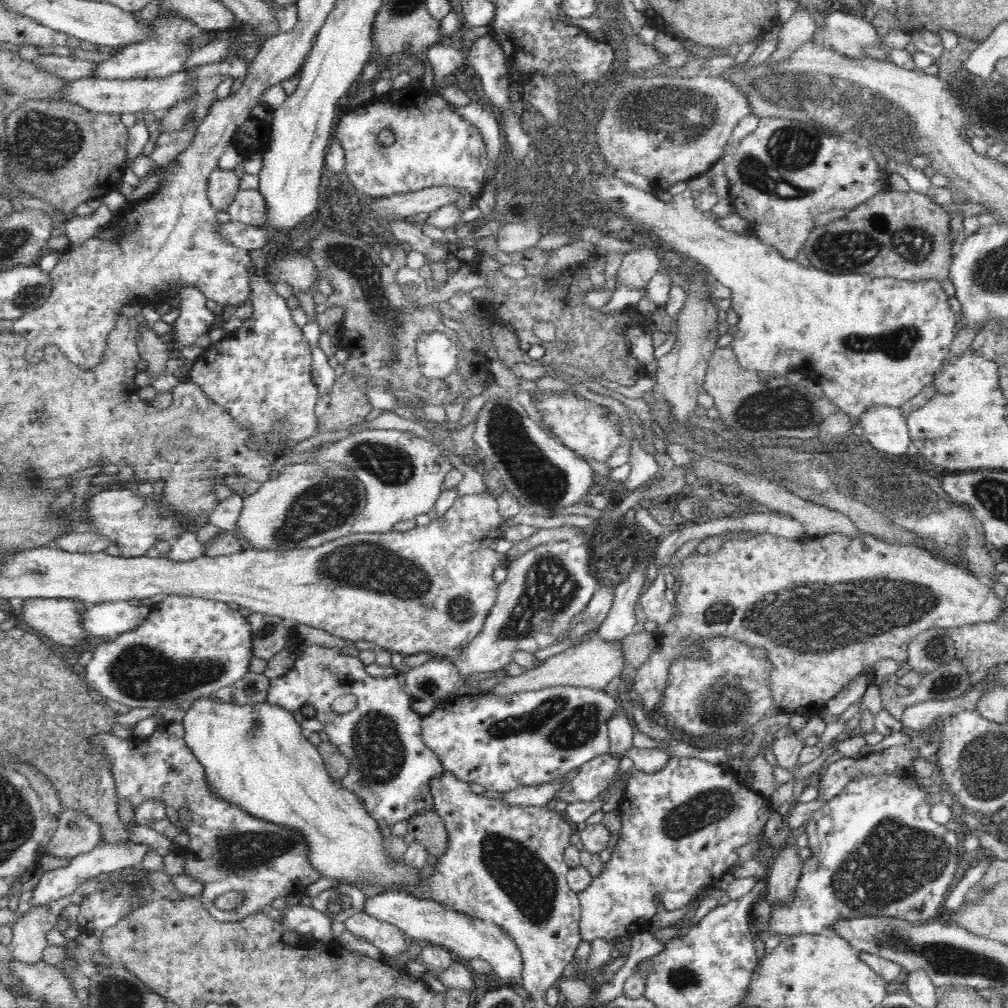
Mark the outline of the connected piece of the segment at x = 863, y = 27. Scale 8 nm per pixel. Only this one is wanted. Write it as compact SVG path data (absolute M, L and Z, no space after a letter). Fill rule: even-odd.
M843 10L830 12L826 28L822 28L820 32L815 30L812 40L835 52L853 57L865 57L862 50L867 44L885 48L883 37L878 34L872 20L845 13Z

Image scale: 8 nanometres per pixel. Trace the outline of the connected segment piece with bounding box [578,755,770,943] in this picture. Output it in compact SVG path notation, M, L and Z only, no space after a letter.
M674 755L659 774L646 774L633 767L618 807L622 828L611 858L603 864L592 884L578 893L582 940L592 943L597 939L612 941L618 936L632 938L637 933L650 930L651 918L658 914L657 896L664 910L670 912L686 907L709 887L717 883L722 885L722 878L729 876L738 860L738 848L764 831L764 818L770 814L768 810L767 800L741 781L738 774L725 764L710 764L700 758Z

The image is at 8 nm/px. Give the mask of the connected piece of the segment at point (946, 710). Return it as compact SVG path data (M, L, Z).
M981 682L976 688L972 688L968 694L964 693L957 698L948 698L942 702L928 700L928 702L910 706L902 712L899 721L906 729L916 730L916 732L927 729L936 724L944 714L954 714L962 709L967 709L970 704L976 705L982 684L984 682Z

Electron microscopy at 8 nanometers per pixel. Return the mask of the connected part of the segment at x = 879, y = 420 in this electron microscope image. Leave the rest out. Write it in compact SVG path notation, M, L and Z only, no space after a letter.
M900 408L870 409L861 417L860 426L864 429L863 438L880 454L908 454L911 437L907 420L902 416Z

